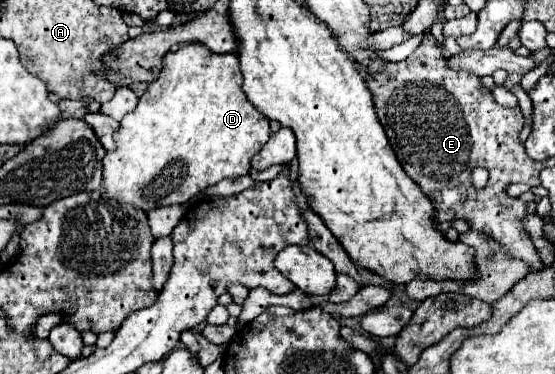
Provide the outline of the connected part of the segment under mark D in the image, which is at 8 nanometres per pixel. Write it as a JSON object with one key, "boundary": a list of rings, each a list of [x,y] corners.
{"boundary":[[[183,44],[177,52],[167,52],[159,76],[147,84],[135,110],[121,120],[113,134],[117,148],[103,158],[101,192],[149,212],[159,206],[185,204],[189,198],[201,194],[223,178],[239,178],[247,174],[251,158],[269,140],[271,130],[269,120],[243,94],[241,82],[243,76],[235,52],[215,54],[203,44]]]}

